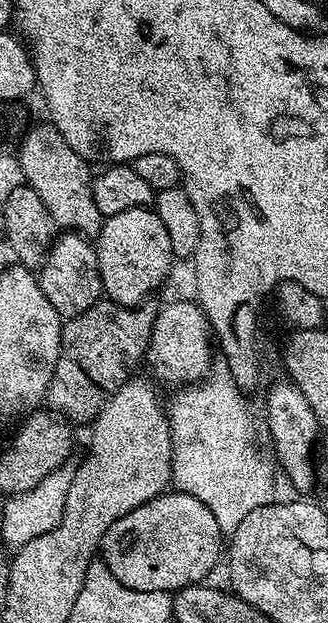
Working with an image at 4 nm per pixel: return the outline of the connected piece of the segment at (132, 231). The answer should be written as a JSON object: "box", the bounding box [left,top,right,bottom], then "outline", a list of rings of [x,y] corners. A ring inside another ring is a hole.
{"box":[94,208,174,306],"outline":[[[130,208],[130,212],[105,218],[94,245],[104,294],[123,306],[139,306],[149,301],[155,295],[152,293],[167,280],[174,263],[170,235],[152,208]]]}

